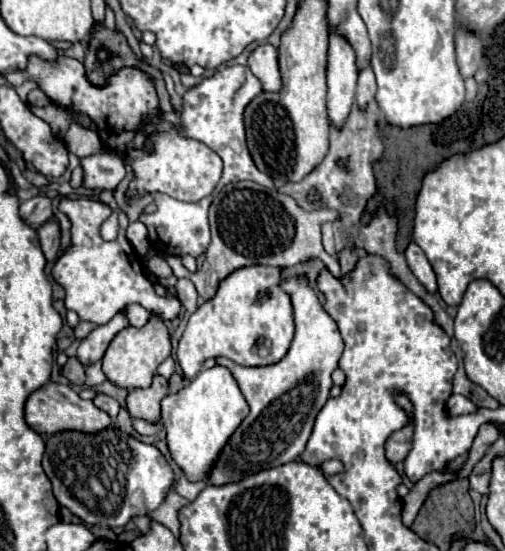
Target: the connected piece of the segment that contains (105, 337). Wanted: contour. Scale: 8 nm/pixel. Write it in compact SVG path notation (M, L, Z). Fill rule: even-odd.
M125 310L117 312L107 324L97 326L85 340L81 340L77 348L77 358L81 360L81 364L93 364L101 360L109 342L115 338L115 334L119 334L127 326L129 326L129 320L127 320Z

